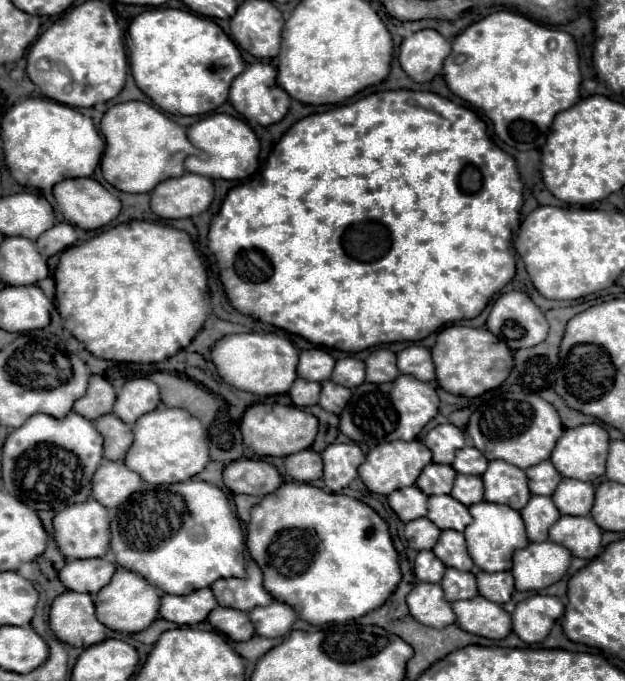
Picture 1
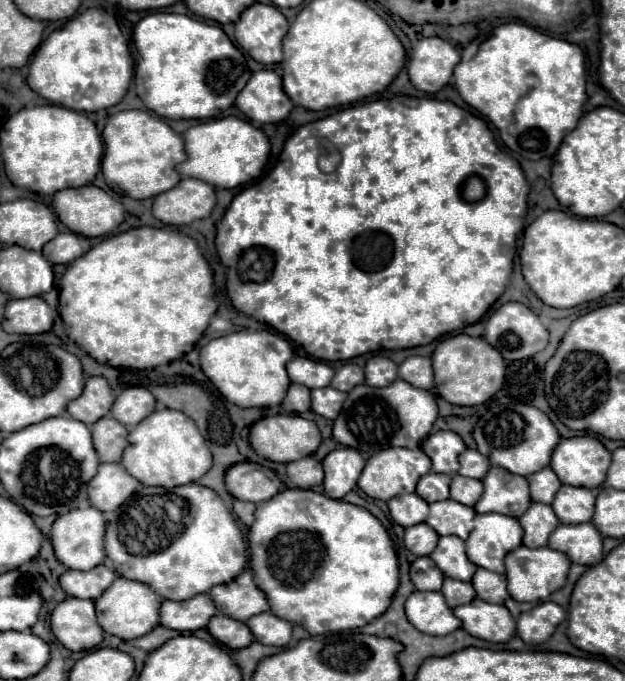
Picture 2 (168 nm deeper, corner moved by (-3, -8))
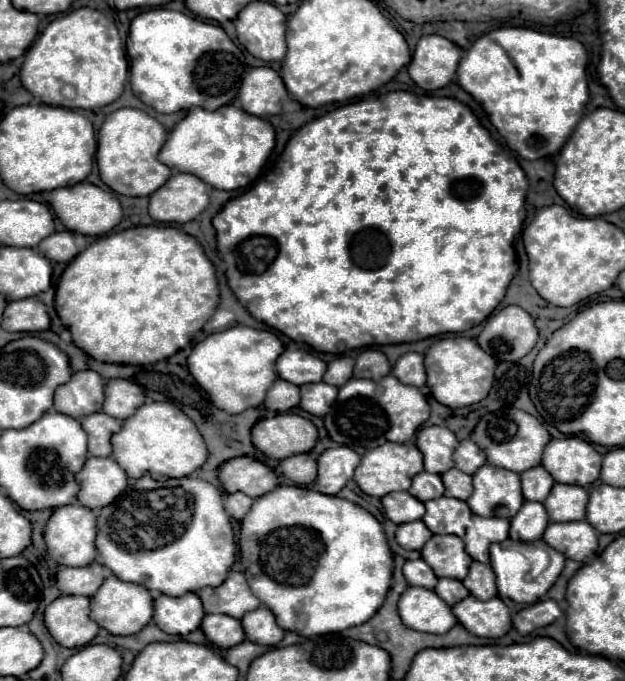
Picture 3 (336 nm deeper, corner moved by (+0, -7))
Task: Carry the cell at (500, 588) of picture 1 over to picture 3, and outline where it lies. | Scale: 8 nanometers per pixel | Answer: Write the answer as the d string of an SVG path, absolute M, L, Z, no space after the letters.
M472 562L468 576L462 582L470 590L470 594L474 594L476 598L482 598L482 600L490 600L498 594L496 578L494 578L494 572L488 564Z

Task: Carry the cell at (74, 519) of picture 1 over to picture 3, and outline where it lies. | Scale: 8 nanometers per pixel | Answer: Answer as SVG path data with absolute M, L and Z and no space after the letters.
M80 504L54 508L44 530L48 556L64 566L88 566L96 556L94 538L96 538L96 516L92 514L90 508L80 506Z

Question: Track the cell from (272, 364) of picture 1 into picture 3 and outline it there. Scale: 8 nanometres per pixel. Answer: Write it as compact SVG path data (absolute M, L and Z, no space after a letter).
M238 324L228 330L214 332L198 342L188 356L188 372L216 408L228 414L240 414L246 408L262 406L268 388L276 380L274 362L282 350L284 346L276 334Z

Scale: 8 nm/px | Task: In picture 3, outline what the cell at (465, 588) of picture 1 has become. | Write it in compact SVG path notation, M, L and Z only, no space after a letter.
M440 578L434 592L448 604L448 606L454 606L458 604L462 598L466 598L470 592L464 588L464 584L460 580L454 580L454 578Z

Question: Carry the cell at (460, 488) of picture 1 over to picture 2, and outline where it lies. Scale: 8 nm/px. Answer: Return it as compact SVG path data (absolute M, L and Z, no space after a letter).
M455 475L451 481L451 499L461 505L473 507L477 503L477 499L481 497L481 491L483 491L483 483L479 479Z

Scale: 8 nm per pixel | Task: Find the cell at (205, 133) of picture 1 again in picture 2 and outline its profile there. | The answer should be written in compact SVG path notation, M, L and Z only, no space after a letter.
M239 117L197 123L183 133L183 141L189 159L177 165L181 177L201 179L217 189L235 189L239 185L257 181L267 168L270 157L271 147L265 133Z

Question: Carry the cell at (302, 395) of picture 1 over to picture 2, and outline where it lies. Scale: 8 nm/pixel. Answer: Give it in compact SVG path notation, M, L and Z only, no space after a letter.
M293 383L281 405L287 413L305 413L305 411L309 411L311 409L311 389Z

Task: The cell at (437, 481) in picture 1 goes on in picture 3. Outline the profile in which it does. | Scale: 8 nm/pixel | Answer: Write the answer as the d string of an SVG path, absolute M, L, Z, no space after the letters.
M420 472L412 478L412 486L408 490L414 498L420 502L426 502L430 498L440 498L444 494L444 484L440 474L430 474L430 472Z

